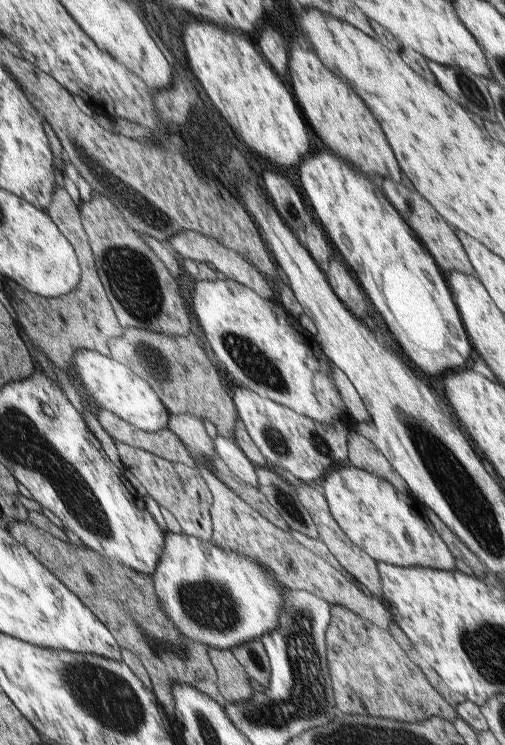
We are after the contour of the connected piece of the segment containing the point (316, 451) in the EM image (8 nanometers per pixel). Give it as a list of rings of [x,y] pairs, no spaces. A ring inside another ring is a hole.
[[[237,386],[233,390],[233,404],[237,412],[237,420],[243,422],[251,442],[259,448],[261,456],[267,460],[267,466],[271,470],[285,470],[295,480],[305,484],[319,484],[323,478],[323,472],[331,468],[333,464],[339,464],[347,458],[347,424],[335,424],[335,426],[323,426],[307,416],[301,416],[269,398],[263,398],[243,386]]]

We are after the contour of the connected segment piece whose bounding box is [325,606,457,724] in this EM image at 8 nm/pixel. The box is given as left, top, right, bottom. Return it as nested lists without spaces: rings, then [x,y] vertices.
[[[331,606],[331,620],[325,630],[327,670],[333,686],[337,714],[371,716],[397,720],[403,724],[419,724],[429,718],[453,722],[457,712],[449,698],[433,688],[433,682],[419,672],[411,658],[391,638],[391,634],[349,608]]]

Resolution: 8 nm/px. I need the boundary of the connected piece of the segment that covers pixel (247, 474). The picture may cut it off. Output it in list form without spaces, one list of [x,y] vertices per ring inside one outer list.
[[[217,436],[213,440],[215,444],[215,454],[225,462],[229,470],[233,470],[233,476],[239,476],[243,482],[247,482],[253,488],[259,488],[259,478],[255,472],[255,466],[251,460],[245,458],[245,454],[239,450],[239,446],[231,438]]]

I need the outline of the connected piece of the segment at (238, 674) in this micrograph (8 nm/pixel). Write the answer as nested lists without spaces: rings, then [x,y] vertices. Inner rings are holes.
[[[207,648],[211,664],[217,672],[217,688],[221,696],[231,704],[231,702],[245,702],[253,690],[247,684],[247,672],[243,666],[235,660],[231,650],[217,650],[217,648]]]

